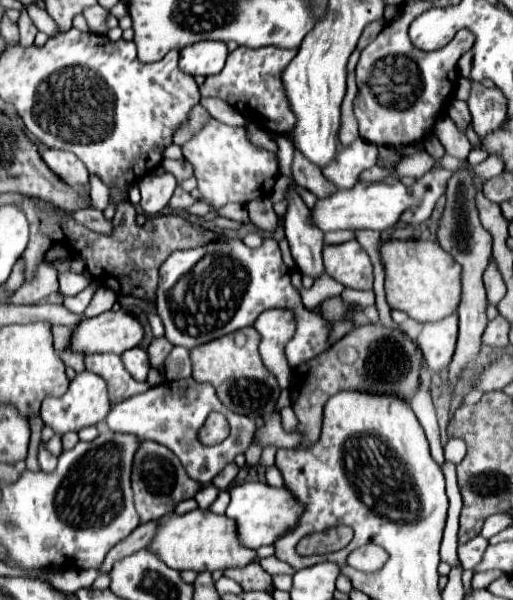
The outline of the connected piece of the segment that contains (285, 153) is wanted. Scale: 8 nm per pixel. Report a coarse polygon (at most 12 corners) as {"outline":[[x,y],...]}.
{"outline":[[278,136],[278,166],[292,178],[290,164],[294,146],[286,136]]}

